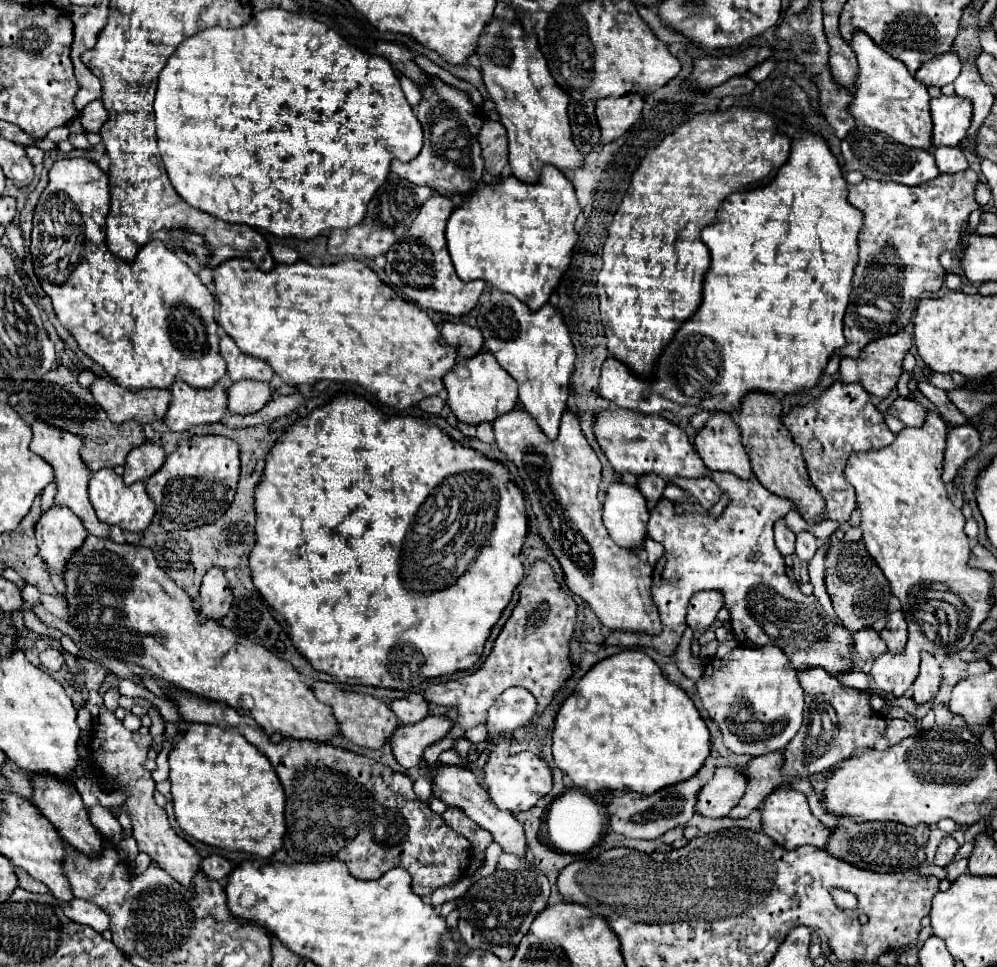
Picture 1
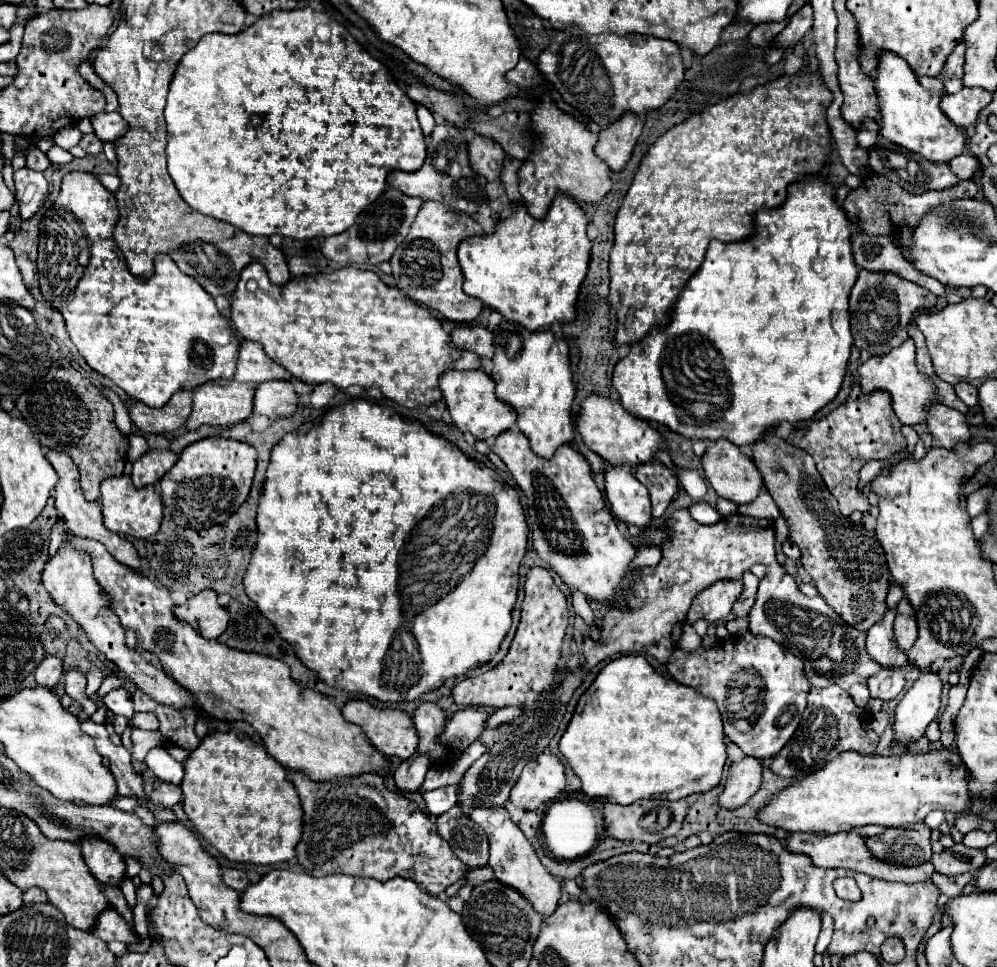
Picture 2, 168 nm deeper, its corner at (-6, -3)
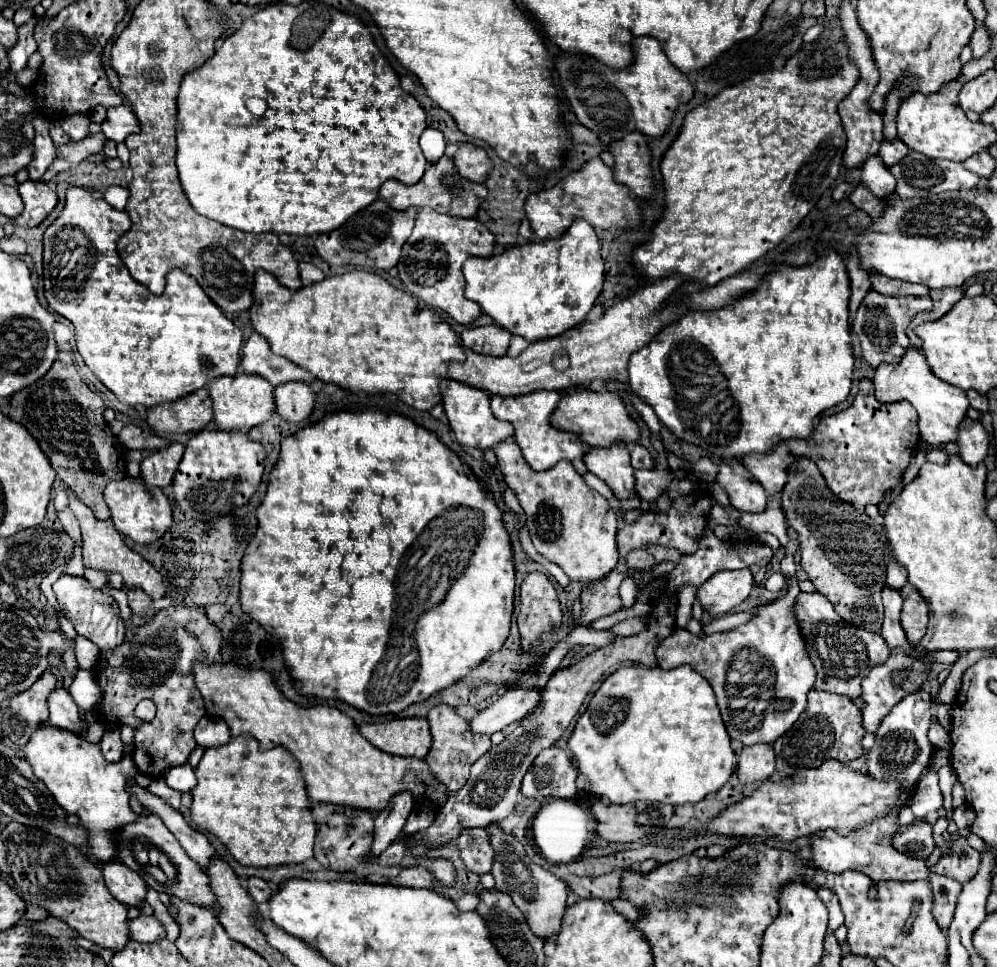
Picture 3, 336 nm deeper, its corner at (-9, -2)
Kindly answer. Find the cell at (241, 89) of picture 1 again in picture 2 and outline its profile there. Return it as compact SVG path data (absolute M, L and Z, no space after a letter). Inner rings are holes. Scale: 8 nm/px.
M298 8L298 10L272 10L258 18L252 26L246 30L224 36L224 34L208 34L204 36L178 64L178 70L172 78L170 92L168 92L168 104L164 110L164 118L168 124L168 172L184 198L184 202L194 208L196 212L228 222L242 232L248 234L260 234L260 236L272 236L282 234L286 238L294 240L306 240L316 236L334 236L338 232L344 232L354 224L356 216L372 204L386 186L386 176L392 170L408 170L416 172L426 158L426 140L422 136L418 118L416 118L416 104L406 96L406 92L394 82L394 78L388 74L386 66L374 60L356 40L346 32L342 24L328 18L324 12L316 12L310 8ZM318 24L328 24L332 28L332 36L328 42L320 42L314 28Z

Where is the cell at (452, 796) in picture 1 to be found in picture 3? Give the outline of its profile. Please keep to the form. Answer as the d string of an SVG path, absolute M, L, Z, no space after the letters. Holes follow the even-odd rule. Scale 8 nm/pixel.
M491 823L487 829L491 833L489 839L491 839L491 847L495 851L493 871L491 871L491 875L495 879L495 889L505 891L513 899L513 903L523 911L523 915L525 915L529 927L535 931L535 935L545 939L547 935L557 933L561 927L561 917L563 917L565 903L567 903L565 881L561 881L559 877L555 877L547 869L543 869L541 865L533 863L527 857L525 847L513 833L505 833L497 823Z

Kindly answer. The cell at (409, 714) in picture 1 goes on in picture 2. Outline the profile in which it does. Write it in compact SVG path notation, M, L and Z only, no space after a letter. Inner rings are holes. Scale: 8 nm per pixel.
M422 702L414 712L414 726L418 728L420 744L418 754L430 756L432 764L440 764L452 750L438 746L438 738L444 732L448 714L436 702Z

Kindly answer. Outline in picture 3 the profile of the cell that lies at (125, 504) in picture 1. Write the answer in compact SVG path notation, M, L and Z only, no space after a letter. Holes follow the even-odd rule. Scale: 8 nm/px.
M125 477L121 481L113 481L105 487L105 503L111 509L111 521L115 529L135 543L153 543L157 541L173 523L173 509L167 495L161 489L147 489L141 477Z

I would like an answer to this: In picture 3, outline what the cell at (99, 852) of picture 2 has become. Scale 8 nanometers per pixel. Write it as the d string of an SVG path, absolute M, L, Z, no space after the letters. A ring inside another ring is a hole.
M107 861L99 865L107 889L123 905L141 905L145 899L145 881L137 871L125 867L121 861Z

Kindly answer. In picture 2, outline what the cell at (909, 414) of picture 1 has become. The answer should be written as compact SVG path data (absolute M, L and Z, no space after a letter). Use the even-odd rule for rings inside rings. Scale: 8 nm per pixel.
M936 406L930 410L928 428L942 448L954 448L958 442L968 442L972 438L964 414L948 406Z

